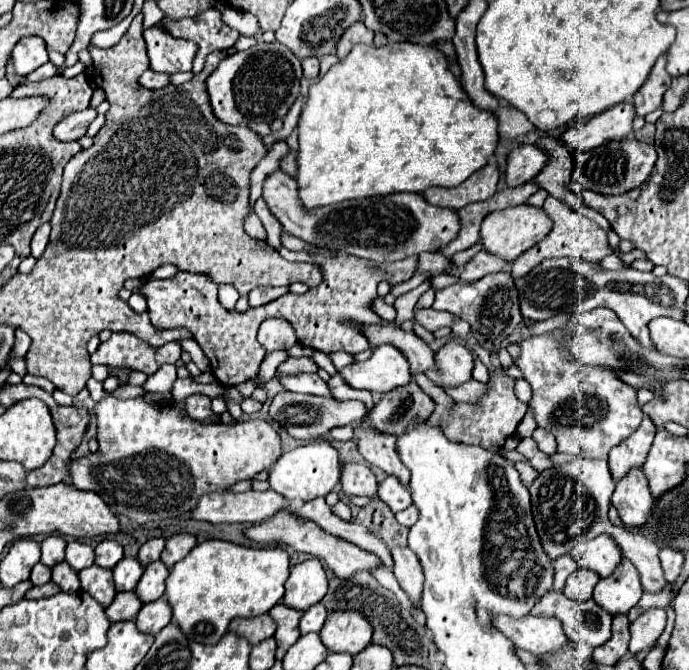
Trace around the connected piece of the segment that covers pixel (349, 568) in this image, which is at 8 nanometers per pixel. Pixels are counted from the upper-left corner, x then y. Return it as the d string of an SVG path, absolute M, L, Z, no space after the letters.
M282 510L280 514L276 514L272 520L264 520L260 524L254 524L246 530L246 536L254 542L260 542L262 546L278 546L278 544L286 544L292 546L296 552L306 552L312 554L314 558L318 558L320 562L324 562L338 578L346 580L352 578L356 572L372 572L374 568L380 568L382 564L378 562L376 554L370 554L368 550L362 550L360 546L340 540L332 534L326 534L322 528L318 528L314 522L296 518L290 510Z

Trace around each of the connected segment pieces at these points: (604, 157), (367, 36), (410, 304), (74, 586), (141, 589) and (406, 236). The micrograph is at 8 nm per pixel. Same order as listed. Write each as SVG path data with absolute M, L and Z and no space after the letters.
M624 138L618 142L608 142L588 152L574 152L574 172L572 180L578 182L582 188L598 192L598 194L624 194L632 188L638 188L650 176L656 164L656 150L654 146L640 142L636 138Z
M360 22L358 24L354 24L354 26L350 26L344 34L342 34L342 38L340 38L340 42L338 42L338 58L340 60L344 60L346 58L346 54L352 50L352 46L354 44L372 44L372 32L370 30L366 30L366 26L360 26Z
M424 280L418 288L414 288L414 290L410 290L410 292L406 292L406 294L402 294L402 296L398 296L396 298L396 302L394 302L394 306L396 306L396 310L398 310L398 316L396 316L396 326L400 326L402 322L406 322L406 320L412 320L412 310L414 310L414 306L416 306L416 300L426 292L426 290L430 290L432 286L430 286L430 280Z
M60 562L58 566L52 568L52 582L58 584L64 592L78 592L80 590L78 572L72 570L66 562Z
M156 560L154 564L144 568L144 574L134 590L138 594L138 598L142 600L142 604L148 604L148 602L162 598L166 578L168 578L168 568L160 560Z
M290 150L282 158L280 168L284 172L274 172L264 184L266 204L272 214L282 222L288 234L302 238L308 244L316 244L318 248L342 250L346 254L364 256L366 260L384 264L422 252L438 252L442 250L442 246L448 246L450 240L458 236L458 210L442 210L440 206L430 206L422 194L402 192L306 210L302 202L298 202L298 182L294 182L292 178L298 172L294 150Z

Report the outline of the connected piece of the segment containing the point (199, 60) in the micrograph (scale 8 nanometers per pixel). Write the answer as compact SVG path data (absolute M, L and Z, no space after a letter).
M216 8L206 10L204 14L196 16L196 20L178 20L178 22L170 22L168 18L164 18L162 24L174 38L186 38L198 44L198 54L194 58L194 68L192 72L198 74L204 68L206 56L214 50L228 50L232 48L232 44L238 40L238 32L232 30L230 26L226 26L222 22L222 14Z

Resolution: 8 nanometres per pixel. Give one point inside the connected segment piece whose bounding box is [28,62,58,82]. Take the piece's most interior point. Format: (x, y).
(47, 70)

